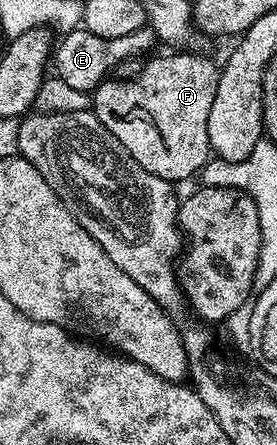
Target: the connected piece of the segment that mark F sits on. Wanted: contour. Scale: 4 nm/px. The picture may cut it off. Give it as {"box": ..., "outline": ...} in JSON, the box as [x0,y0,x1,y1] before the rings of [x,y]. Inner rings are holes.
{"box":[92,50,220,182],"outline":[[[178,50],[175,56],[147,59],[140,74],[133,80],[110,78],[92,93],[92,111],[98,121],[120,140],[121,145],[148,173],[171,182],[186,180],[189,176],[197,177],[212,156],[208,142],[208,110],[212,110],[212,98],[216,98],[220,68],[208,57],[197,56],[190,51],[194,50]]]}

